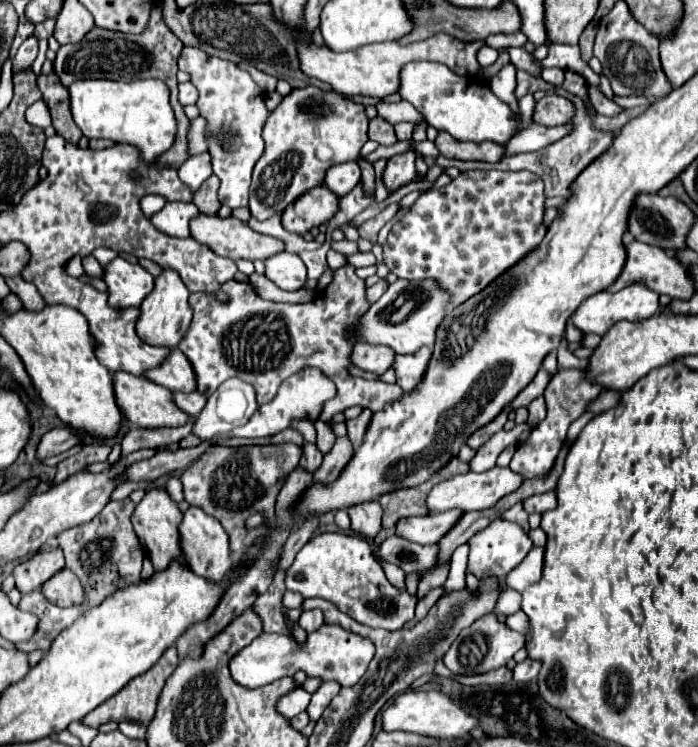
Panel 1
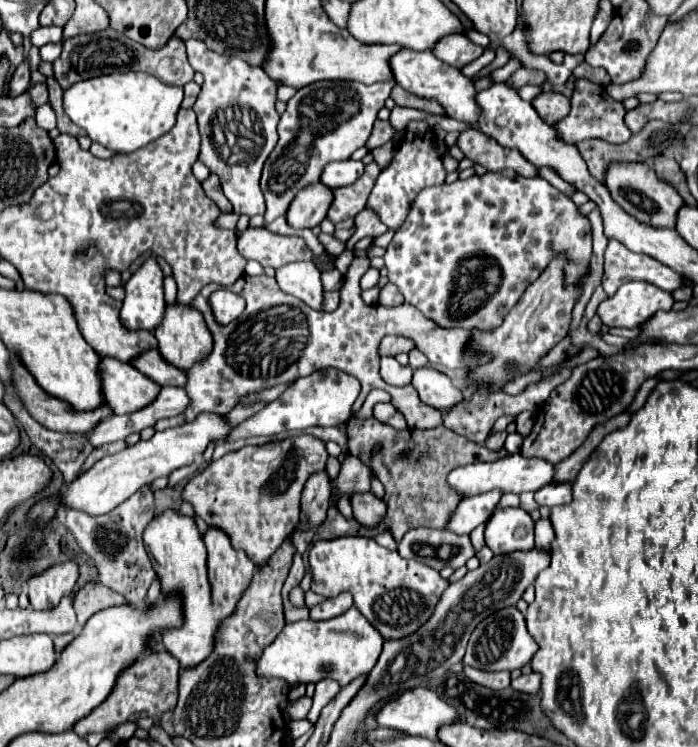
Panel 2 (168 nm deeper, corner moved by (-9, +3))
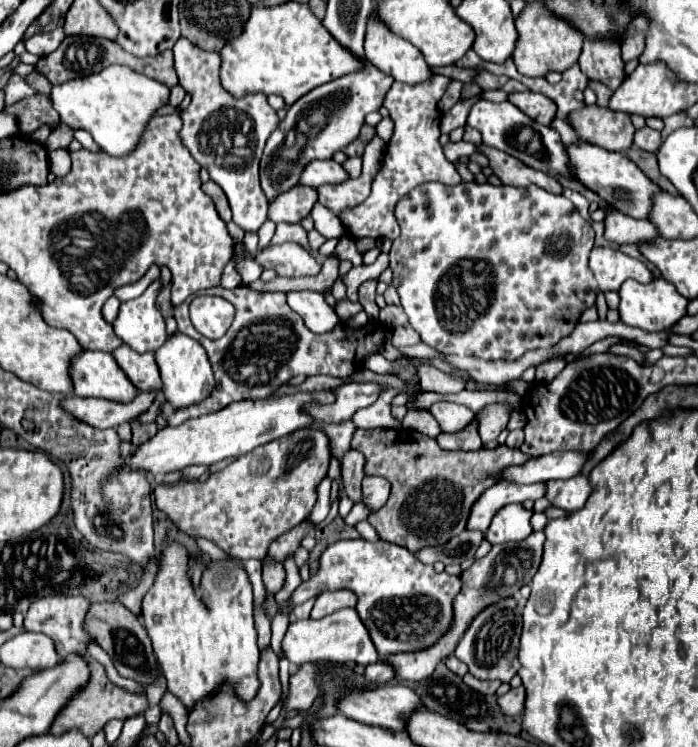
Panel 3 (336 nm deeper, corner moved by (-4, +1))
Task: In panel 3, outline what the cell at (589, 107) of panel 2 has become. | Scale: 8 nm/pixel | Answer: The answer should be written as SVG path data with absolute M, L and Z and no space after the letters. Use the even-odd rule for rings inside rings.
M594 104L570 114L568 122L582 140L600 148L622 152L634 144L632 140L636 128L632 126L628 114L618 114Z

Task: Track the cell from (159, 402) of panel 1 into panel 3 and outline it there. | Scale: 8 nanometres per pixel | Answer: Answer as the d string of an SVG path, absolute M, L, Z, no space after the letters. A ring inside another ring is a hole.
M82 350L70 360L70 378L74 396L130 402L138 394L110 352Z

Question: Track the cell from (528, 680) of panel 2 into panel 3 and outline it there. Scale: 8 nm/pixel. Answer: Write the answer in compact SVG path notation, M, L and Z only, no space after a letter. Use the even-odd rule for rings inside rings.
M512 688L510 692L506 692L504 696L498 698L498 706L502 710L502 714L506 716L516 716L524 710L524 700L526 700L526 692L524 688Z

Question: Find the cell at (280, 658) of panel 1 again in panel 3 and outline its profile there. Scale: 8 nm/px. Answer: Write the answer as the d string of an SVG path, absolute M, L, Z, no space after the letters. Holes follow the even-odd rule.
M342 608L322 620L298 620L288 626L288 632L282 642L286 658L302 666L314 660L330 660L330 662L356 662L356 664L374 664L378 662L378 652L374 650L374 642L370 642L370 634L362 620L358 618L356 608Z

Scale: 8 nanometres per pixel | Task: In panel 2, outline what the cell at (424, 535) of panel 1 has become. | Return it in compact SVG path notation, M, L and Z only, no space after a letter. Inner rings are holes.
M485 492L483 496L463 498L459 502L459 508L455 508L455 512L451 514L451 520L447 522L445 530L455 534L469 534L473 528L489 520L499 498L501 492Z

